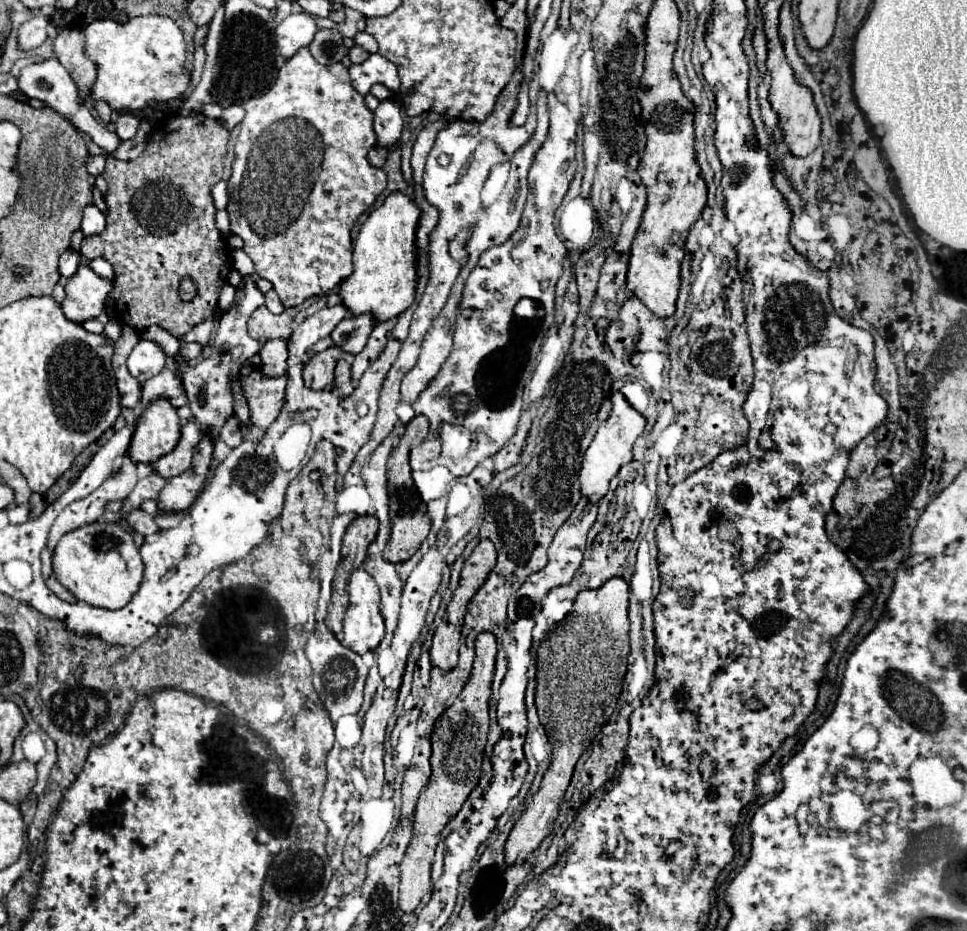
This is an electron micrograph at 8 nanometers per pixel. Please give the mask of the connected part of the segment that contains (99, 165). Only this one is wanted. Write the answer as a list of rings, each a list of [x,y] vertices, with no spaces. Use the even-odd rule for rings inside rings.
[[[89,156],[87,172],[91,176],[101,176],[103,174],[103,166],[105,166],[105,156]]]

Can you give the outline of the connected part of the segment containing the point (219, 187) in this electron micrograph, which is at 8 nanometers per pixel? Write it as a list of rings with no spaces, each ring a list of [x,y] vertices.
[[[221,180],[213,186],[213,202],[215,202],[215,208],[217,210],[223,210],[227,206],[227,182]]]

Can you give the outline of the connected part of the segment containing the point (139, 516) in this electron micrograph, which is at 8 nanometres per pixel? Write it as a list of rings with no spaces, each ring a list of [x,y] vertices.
[[[133,510],[133,514],[127,514],[127,522],[135,532],[139,532],[143,536],[151,536],[151,534],[155,534],[159,530],[155,526],[155,518],[149,516],[143,510]]]

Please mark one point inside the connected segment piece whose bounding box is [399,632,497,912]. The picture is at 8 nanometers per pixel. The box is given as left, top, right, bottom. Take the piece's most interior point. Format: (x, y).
(460, 734)

